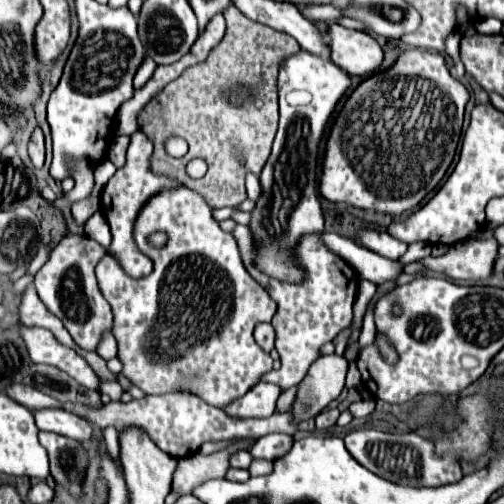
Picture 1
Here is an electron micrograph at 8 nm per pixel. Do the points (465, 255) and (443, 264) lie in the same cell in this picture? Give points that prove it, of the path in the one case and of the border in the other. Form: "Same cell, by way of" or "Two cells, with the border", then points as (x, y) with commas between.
Same cell, by way of (454, 260)

